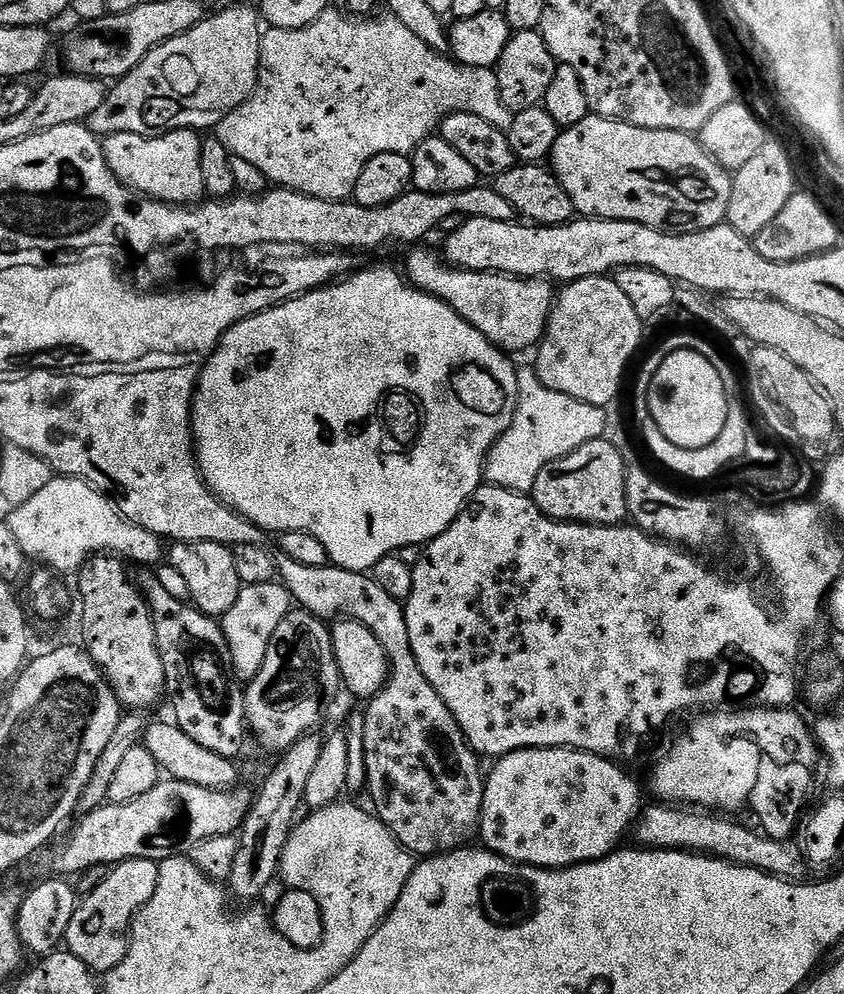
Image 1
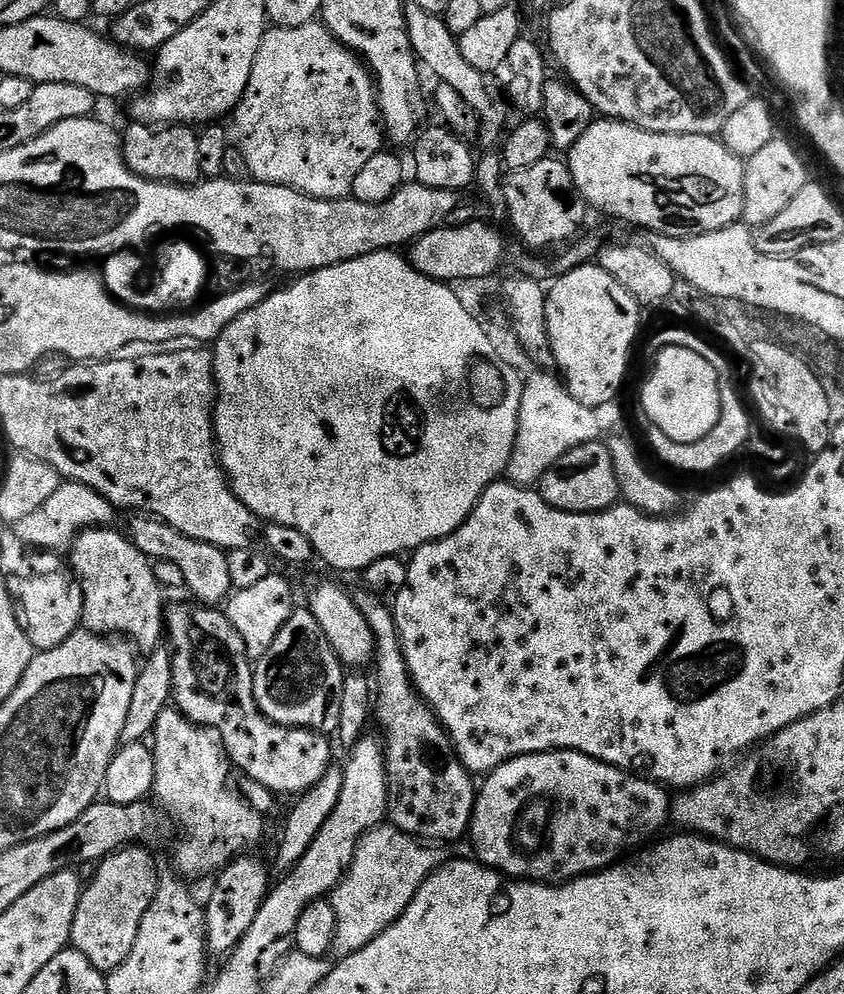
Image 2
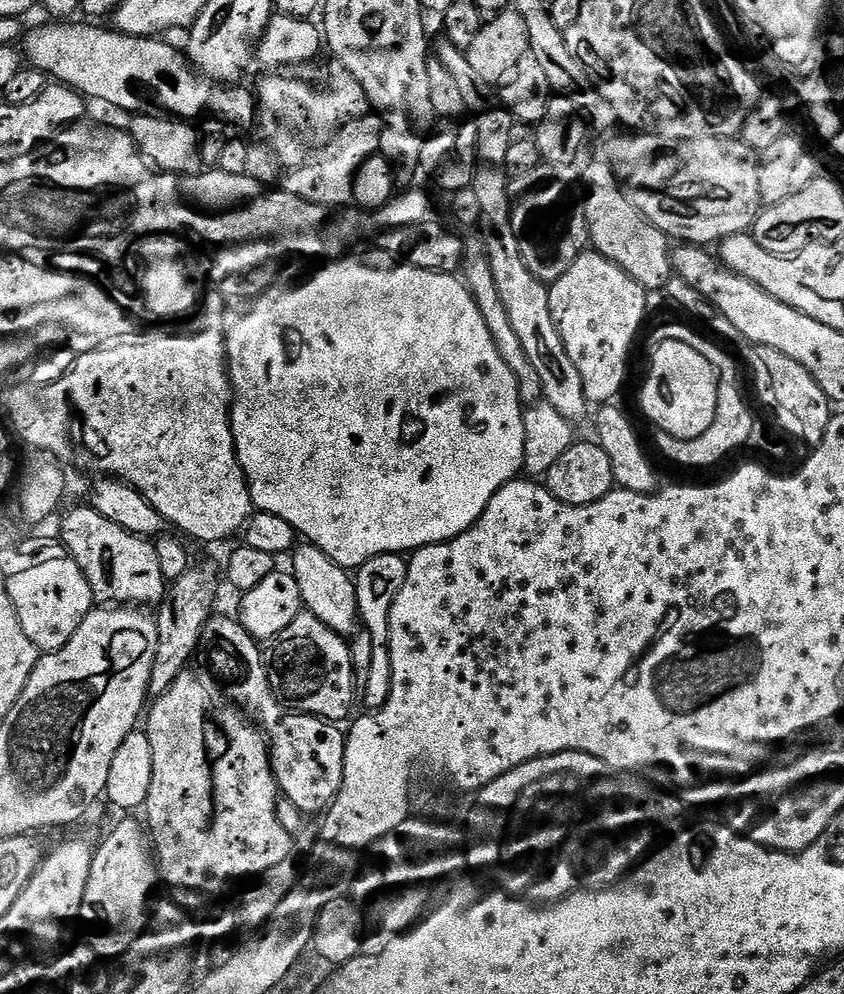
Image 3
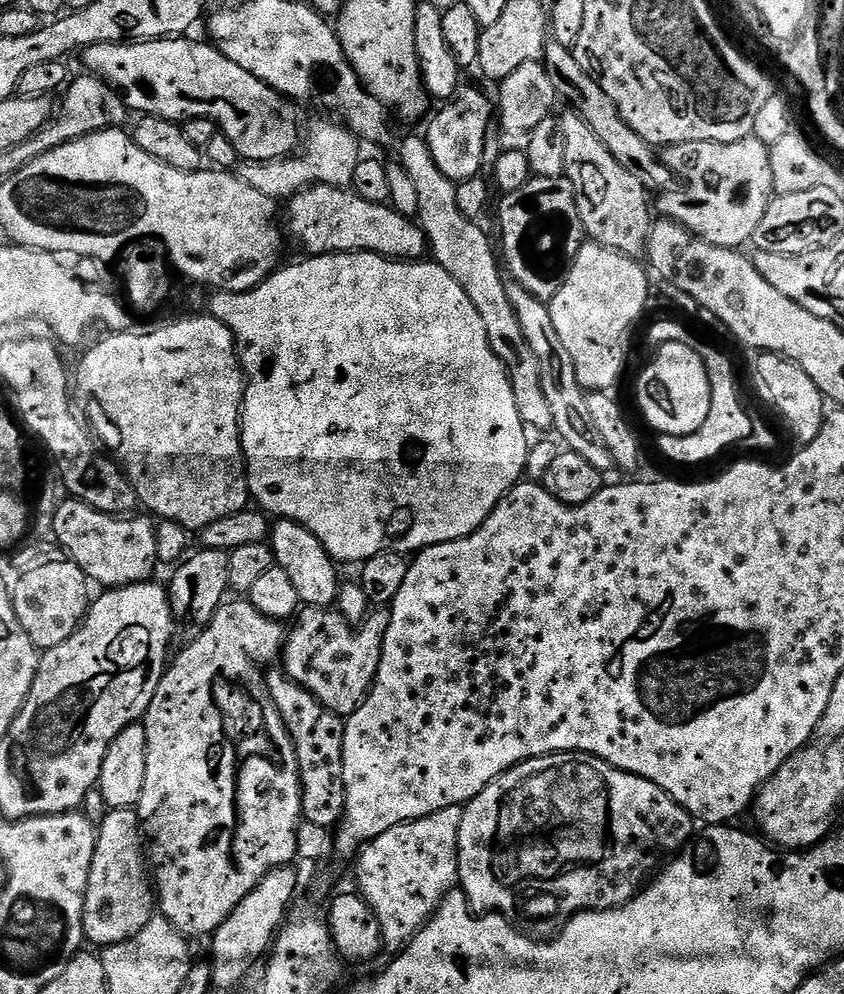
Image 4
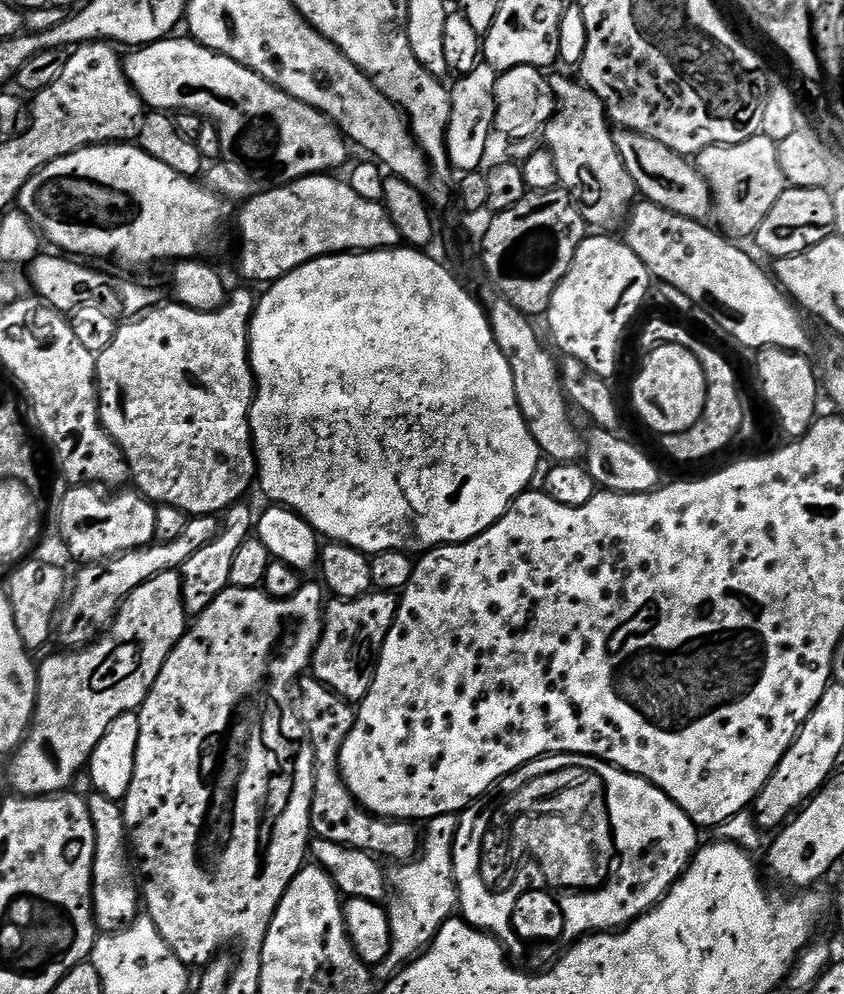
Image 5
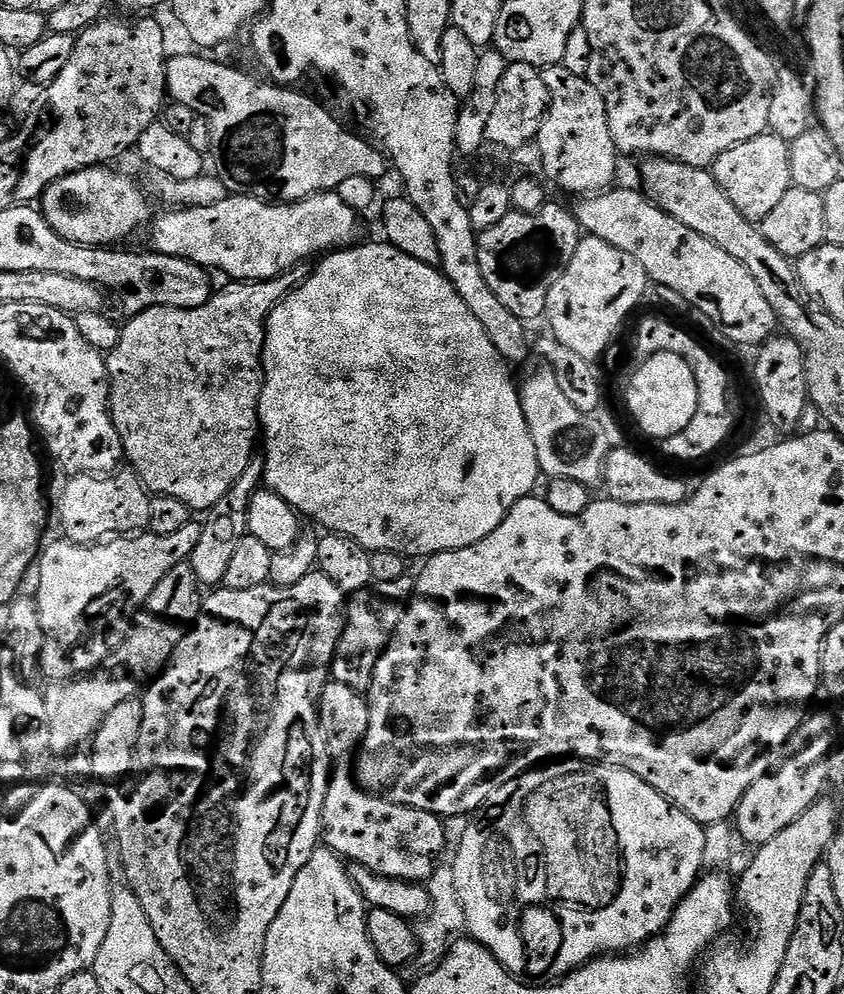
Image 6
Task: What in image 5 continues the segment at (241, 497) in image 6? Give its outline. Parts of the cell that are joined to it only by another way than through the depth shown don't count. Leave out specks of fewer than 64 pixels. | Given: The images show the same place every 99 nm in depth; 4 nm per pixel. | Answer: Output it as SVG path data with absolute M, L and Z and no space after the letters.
M248 502L233 504L222 516L220 533L215 536L198 554L190 554L186 558L183 568L179 569L180 576L184 579L184 611L189 617L195 618L230 587L230 569L234 563L234 554L238 554L238 546L250 538L254 528L254 512Z

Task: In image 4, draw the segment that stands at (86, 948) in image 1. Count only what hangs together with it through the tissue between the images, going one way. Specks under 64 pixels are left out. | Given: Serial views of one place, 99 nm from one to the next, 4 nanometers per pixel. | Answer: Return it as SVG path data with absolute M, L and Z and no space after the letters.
M111 809L98 826L94 858L83 902L85 939L98 948L120 944L139 934L152 920L156 898L150 881L146 844L135 809Z

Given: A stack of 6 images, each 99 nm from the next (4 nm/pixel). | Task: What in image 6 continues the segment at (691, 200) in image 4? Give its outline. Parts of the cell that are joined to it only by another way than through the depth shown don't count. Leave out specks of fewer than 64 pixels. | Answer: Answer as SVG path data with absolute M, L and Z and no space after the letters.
M773 134L756 136L750 142L742 142L726 150L726 154L711 164L710 171L718 186L726 190L726 198L730 198L741 214L753 222L763 222L766 214L770 214L770 210L782 202L782 194L793 187L789 141Z

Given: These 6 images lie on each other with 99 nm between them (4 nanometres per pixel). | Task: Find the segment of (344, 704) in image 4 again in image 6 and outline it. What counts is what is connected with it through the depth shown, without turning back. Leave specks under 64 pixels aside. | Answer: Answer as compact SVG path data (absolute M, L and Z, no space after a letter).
M408 574L398 578L398 582L373 582L368 588L351 593L346 604L342 638L332 659L331 679L350 686L350 690L358 690L365 694L370 691L378 658L382 658L386 646L391 642L398 622L404 617L404 609L413 595L414 580Z

